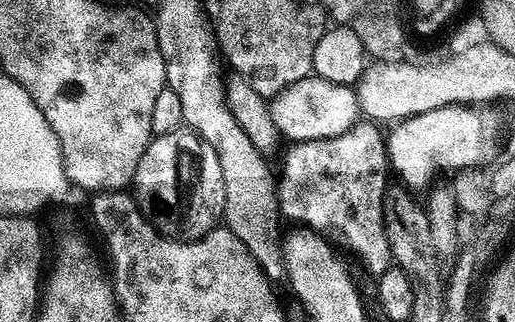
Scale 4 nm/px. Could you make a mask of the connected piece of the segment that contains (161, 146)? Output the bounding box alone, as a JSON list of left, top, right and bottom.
[131,128,225,242]

